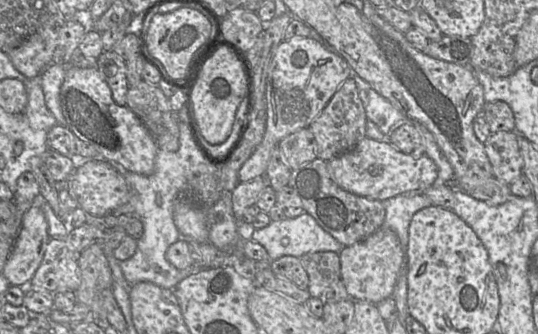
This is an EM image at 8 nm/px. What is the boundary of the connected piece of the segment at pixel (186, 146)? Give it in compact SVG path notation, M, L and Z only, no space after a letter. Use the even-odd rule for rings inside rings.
M178 119L178 127L178 150L173 152L159 150L155 157L154 170L151 175L145 176L128 171L122 165L100 154L93 157L96 161L102 161L107 164L109 162L110 166L115 167L137 196L135 216L133 217L140 219L144 233L137 241L134 255L119 264L122 274L130 284L151 282L161 288L174 290L183 279L204 269L189 267L180 270L166 259L167 249L177 241L185 240L174 223L174 206L178 198L185 192L186 170L192 165L205 166L209 170L208 173L217 173L219 169L219 167L211 164L202 153L194 140L190 126Z

